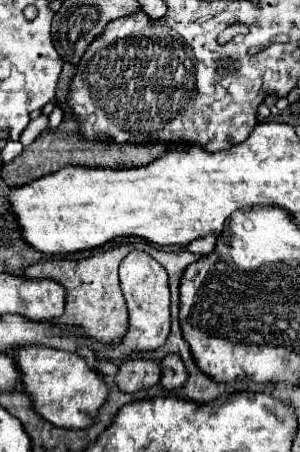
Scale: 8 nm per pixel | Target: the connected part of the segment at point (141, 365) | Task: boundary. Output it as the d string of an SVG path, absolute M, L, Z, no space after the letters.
M129 359L119 367L115 377L117 385L125 393L135 393L157 385L161 379L161 367L151 359Z

